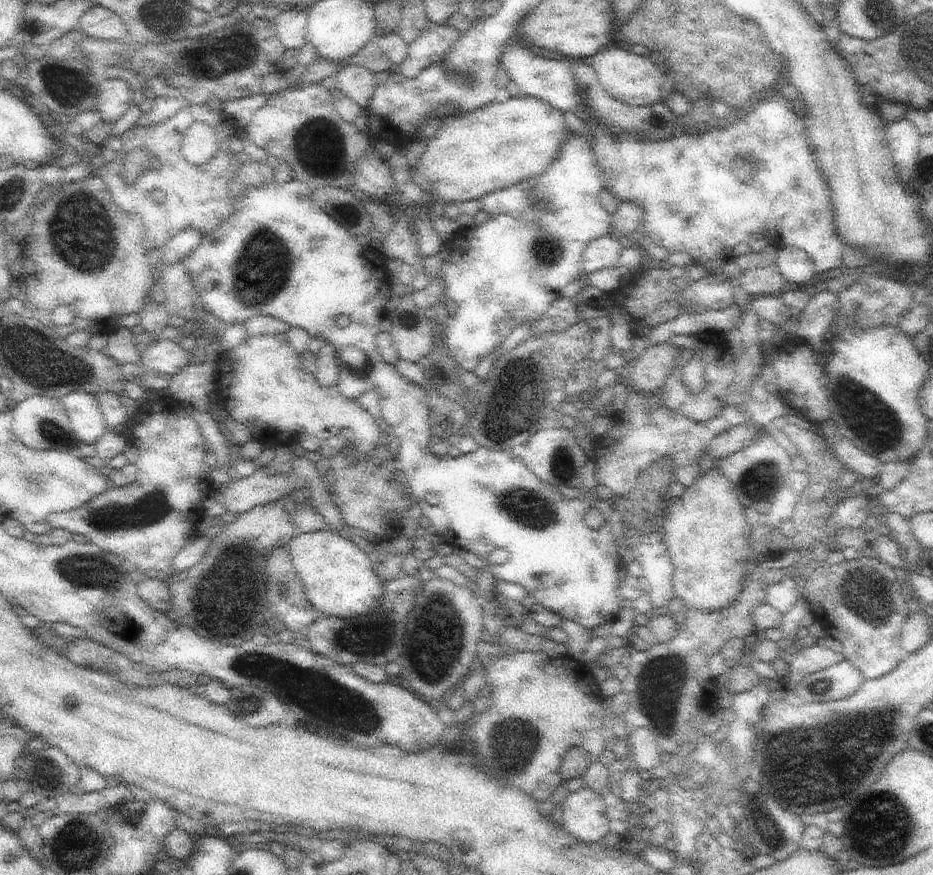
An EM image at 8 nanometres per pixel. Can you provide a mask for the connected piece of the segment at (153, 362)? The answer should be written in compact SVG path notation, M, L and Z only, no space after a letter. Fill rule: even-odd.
M170 339L149 345L141 355L144 364L150 366L151 374L171 374L173 377L191 363L191 353Z

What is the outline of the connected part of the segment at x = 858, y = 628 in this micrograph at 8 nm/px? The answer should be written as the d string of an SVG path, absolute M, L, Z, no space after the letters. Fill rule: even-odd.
M866 556L851 561L845 559L835 565L815 564L806 572L805 579L802 589L810 612L816 620L824 619L827 634L840 640L845 660L854 664L867 679L877 679L892 672L909 655L901 645L901 632L913 606L901 593L902 580L896 578L891 564Z

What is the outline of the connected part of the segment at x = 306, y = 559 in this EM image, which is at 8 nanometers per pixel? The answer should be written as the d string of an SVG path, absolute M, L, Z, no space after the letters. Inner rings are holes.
M334 530L314 531L296 534L289 540L287 547L290 549L295 569L304 583L306 596L319 614L349 619L369 615L379 608L385 595L385 582L375 573L369 555L350 539L343 538Z

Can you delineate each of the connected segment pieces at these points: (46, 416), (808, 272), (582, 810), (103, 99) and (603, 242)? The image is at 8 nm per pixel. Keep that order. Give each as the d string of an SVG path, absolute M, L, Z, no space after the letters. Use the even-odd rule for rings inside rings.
M34 395L25 398L12 409L11 415L14 434L28 448L53 450L65 453L78 453L81 440L75 435L70 419L61 401L50 397Z
M787 246L779 249L775 264L788 282L808 284L808 280L819 280L813 258L800 247Z
M585 787L576 792L571 792L563 801L562 824L580 840L584 842L596 842L608 836L611 832L609 816L606 812L605 800L603 795L594 792L590 787Z
M108 77L104 79L103 84L97 88L95 102L100 118L111 125L120 120L133 104L133 91L124 80L112 80Z
M614 234L591 240L582 257L584 276L608 267L620 266L618 258L623 248L621 239Z

